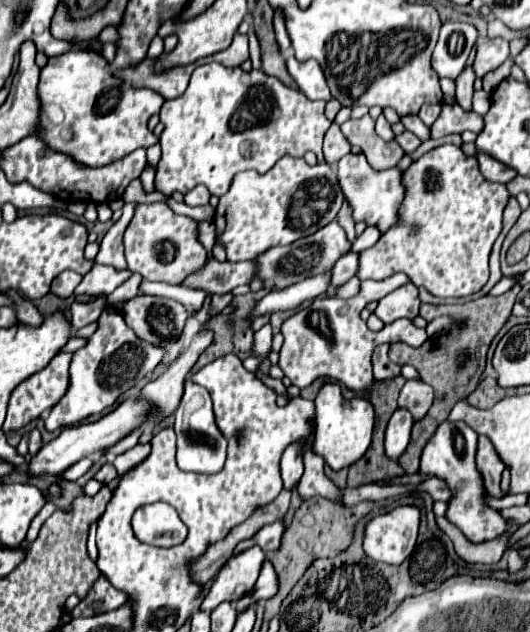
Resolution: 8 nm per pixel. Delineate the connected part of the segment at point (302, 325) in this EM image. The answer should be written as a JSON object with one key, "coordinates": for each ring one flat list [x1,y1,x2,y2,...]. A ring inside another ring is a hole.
{"coordinates":[[397,273,385,281,363,281,361,293,353,299,339,299,339,297,317,297,309,309,303,309,291,315,281,333,285,337,279,367,291,379,293,385,299,389,309,387,315,379,333,379,343,383,347,389,355,391,361,399,371,401,373,389,373,369,371,357,373,349,383,343,407,343,409,347,421,347,427,341,425,329,416,327,409,319,398,319,384,326,380,333,373,333,367,323,361,319,361,309,373,301,381,299,383,295,399,289,399,285,407,285,409,279,405,273]]}

